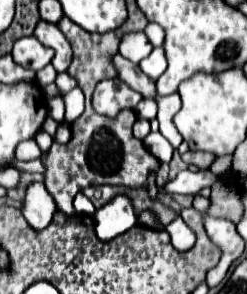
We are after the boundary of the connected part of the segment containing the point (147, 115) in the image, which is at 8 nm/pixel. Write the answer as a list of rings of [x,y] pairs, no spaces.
[[[143,98],[139,102],[136,108],[136,112],[137,112],[138,117],[144,118],[150,121],[153,118],[156,118],[157,104],[152,99]]]

